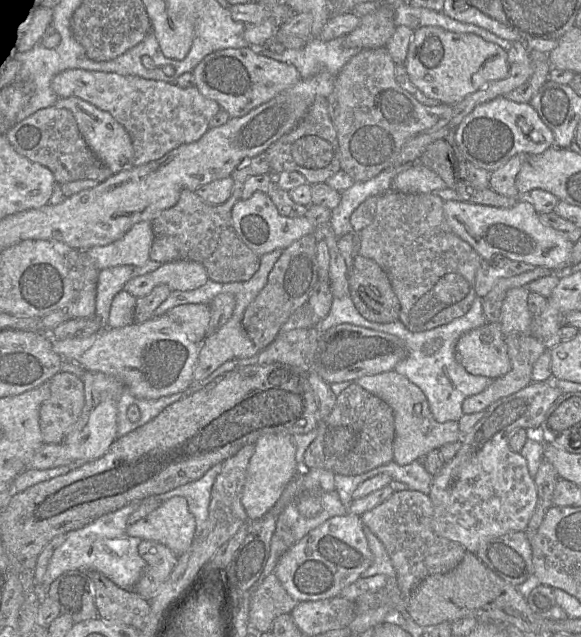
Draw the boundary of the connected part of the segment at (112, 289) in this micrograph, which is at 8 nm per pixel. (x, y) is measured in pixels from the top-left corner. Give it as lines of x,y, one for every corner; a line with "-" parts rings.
149,259
143,266
119,265
100,270
96,285
94,316
106,327
114,296
123,289
124,284
147,272
160,267
161,263

